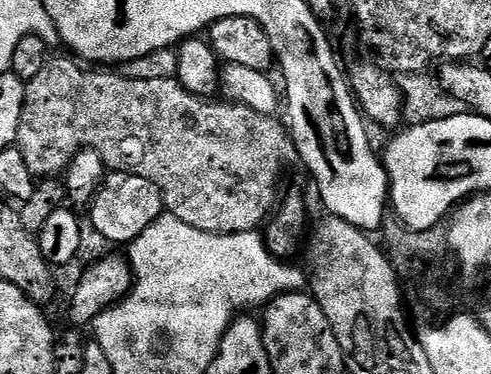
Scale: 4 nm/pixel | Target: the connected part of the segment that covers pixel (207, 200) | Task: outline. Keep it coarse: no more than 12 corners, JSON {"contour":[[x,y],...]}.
{"contour":[[51,58],[16,146],[39,180],[95,151],[192,229],[258,231],[287,128],[177,78]]}

